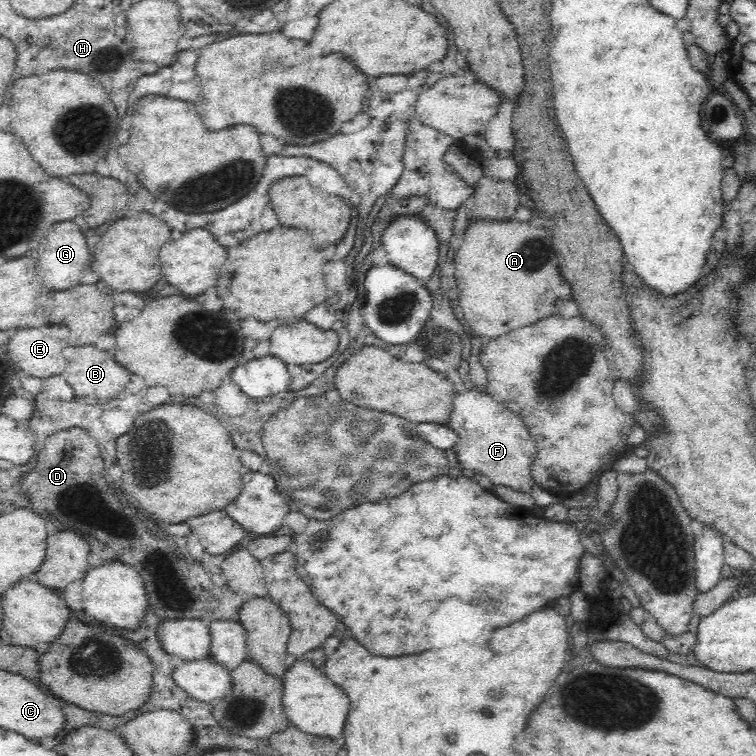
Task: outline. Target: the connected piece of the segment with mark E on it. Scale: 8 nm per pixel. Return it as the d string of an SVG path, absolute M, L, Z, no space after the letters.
M40 326L18 330L8 342L8 356L34 378L58 376L66 370L62 356L64 338L68 338L66 326Z

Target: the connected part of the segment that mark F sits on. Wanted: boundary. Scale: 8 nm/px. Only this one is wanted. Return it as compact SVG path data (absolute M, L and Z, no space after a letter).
M474 388L455 393L446 425L458 433L458 442L445 451L452 468L459 468L467 474L483 474L496 486L506 486L523 494L531 493L531 487L535 484L531 466L537 448L522 418L498 404L487 393Z

